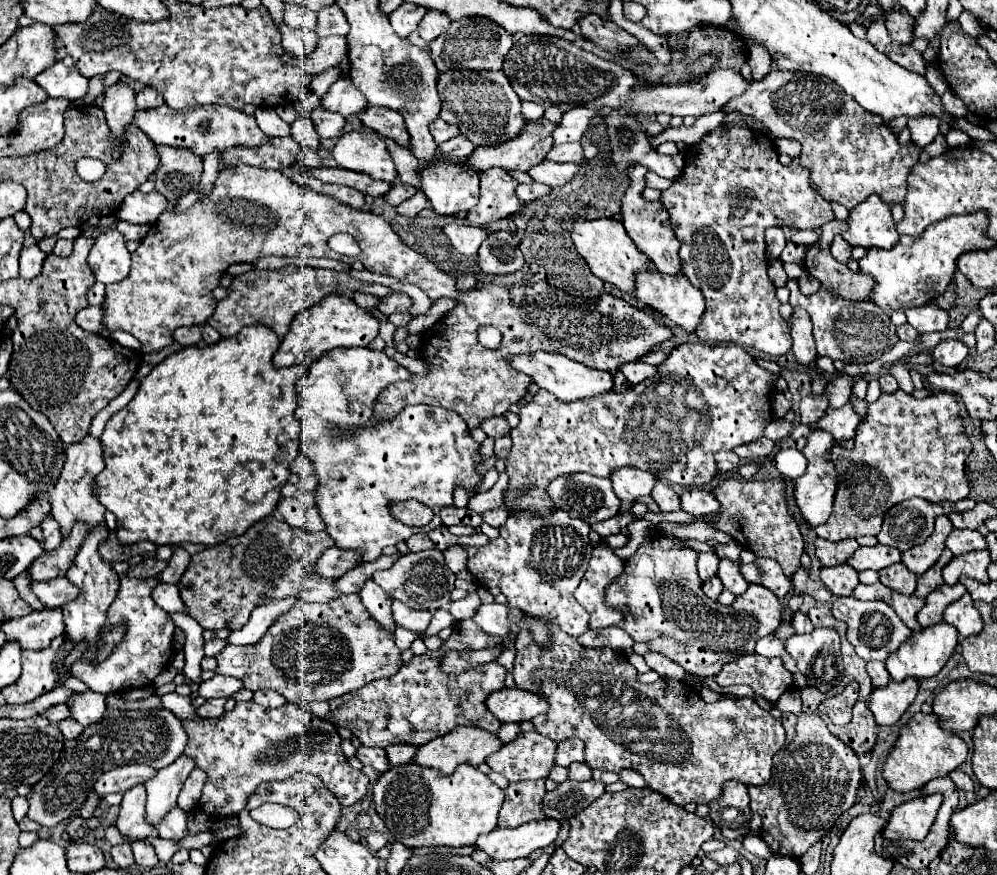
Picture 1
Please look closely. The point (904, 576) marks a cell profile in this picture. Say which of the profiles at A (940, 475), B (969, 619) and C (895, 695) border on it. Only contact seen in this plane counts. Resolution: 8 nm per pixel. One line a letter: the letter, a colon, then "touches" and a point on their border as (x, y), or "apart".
A: apart
B: apart
C: apart

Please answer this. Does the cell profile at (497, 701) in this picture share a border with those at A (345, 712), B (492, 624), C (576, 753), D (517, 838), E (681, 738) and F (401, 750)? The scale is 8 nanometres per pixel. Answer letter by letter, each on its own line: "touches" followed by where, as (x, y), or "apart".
A: touches (487, 706)
B: apart
C: apart
D: apart
E: touches (539, 695)
F: apart

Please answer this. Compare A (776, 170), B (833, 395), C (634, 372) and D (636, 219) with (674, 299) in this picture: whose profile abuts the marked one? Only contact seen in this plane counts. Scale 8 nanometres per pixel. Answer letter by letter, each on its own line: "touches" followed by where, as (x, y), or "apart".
A: touches (703, 297)
B: apart
C: apart
D: touches (666, 273)

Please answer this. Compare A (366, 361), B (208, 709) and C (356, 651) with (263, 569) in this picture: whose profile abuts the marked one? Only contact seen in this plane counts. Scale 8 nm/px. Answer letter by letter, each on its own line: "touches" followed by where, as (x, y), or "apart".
A: touches (330, 537)
B: apart
C: touches (319, 601)

